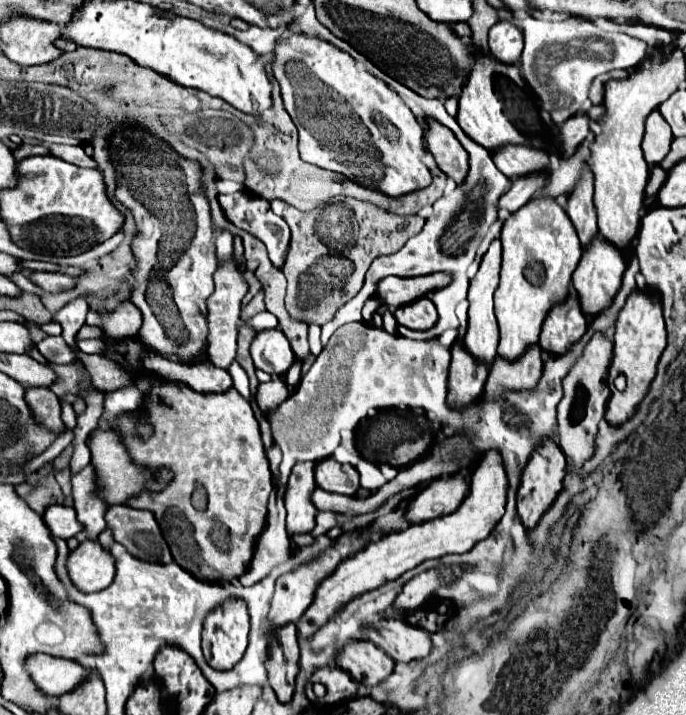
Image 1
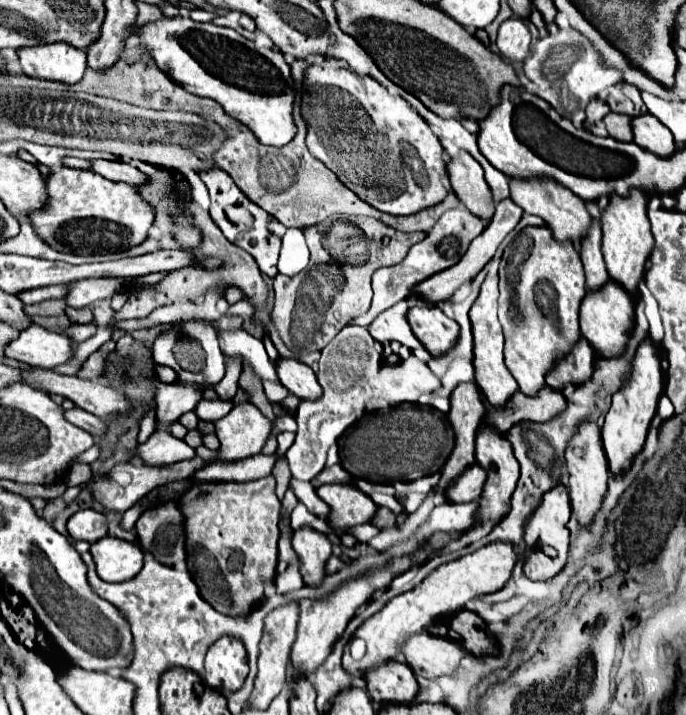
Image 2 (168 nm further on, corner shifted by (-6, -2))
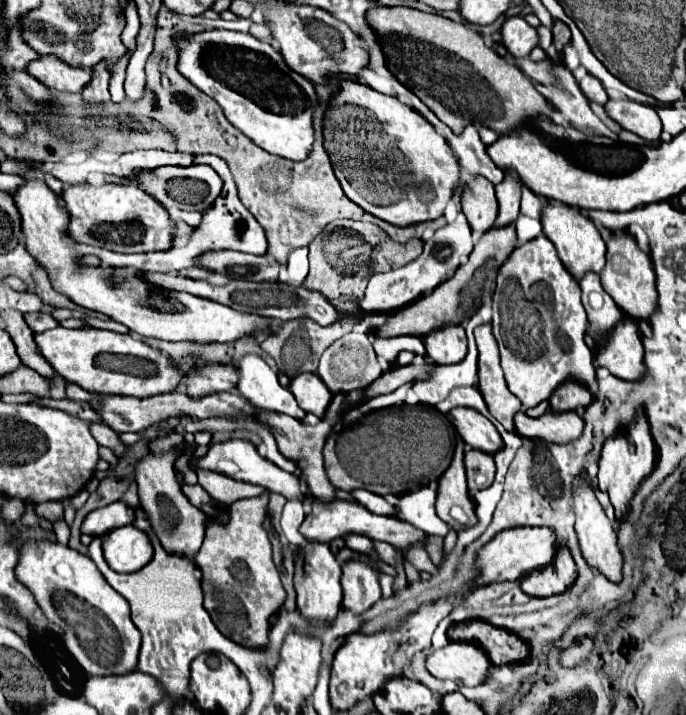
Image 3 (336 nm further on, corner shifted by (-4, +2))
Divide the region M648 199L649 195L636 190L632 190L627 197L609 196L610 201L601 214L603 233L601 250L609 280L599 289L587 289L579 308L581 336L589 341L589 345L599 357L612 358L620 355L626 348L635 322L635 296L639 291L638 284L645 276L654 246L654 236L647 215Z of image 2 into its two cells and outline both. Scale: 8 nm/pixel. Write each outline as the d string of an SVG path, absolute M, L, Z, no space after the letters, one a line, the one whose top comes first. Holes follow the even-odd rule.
M632 190L627 197L609 196L610 201L601 214L603 233L601 250L609 278L622 284L622 287L634 296L639 291L638 284L645 276L645 270L654 246L654 236L652 236L651 223L647 215L648 199L649 195L636 190Z
M612 278L605 281L599 289L587 289L579 308L579 326L581 336L589 341L596 356L617 357L626 348L629 334L633 328L636 297L626 291L622 284Z

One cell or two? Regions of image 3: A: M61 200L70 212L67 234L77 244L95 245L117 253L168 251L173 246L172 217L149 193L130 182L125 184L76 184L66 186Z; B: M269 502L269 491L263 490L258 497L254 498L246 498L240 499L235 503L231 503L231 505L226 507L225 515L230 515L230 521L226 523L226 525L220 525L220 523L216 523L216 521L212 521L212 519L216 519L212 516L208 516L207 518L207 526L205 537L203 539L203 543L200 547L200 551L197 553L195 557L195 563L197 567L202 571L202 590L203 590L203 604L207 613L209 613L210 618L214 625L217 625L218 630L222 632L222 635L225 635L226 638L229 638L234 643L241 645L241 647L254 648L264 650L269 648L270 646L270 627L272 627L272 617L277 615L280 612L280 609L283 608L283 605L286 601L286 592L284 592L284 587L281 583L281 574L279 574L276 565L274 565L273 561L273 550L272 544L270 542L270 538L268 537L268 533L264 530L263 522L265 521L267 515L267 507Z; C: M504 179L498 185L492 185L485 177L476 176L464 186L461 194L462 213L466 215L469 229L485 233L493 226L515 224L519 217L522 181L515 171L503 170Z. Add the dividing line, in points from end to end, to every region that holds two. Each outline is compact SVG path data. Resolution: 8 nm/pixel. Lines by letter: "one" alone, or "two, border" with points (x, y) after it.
A: one
B: one
C: two, border (495, 186), (494, 196), (498, 209), (494, 225)

